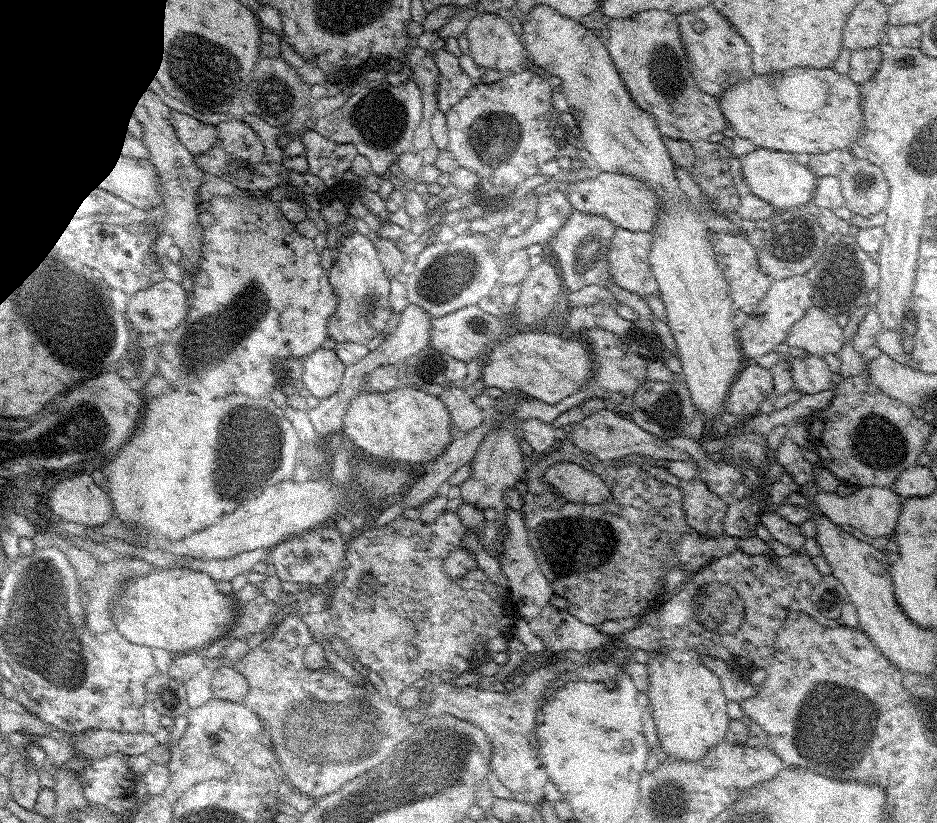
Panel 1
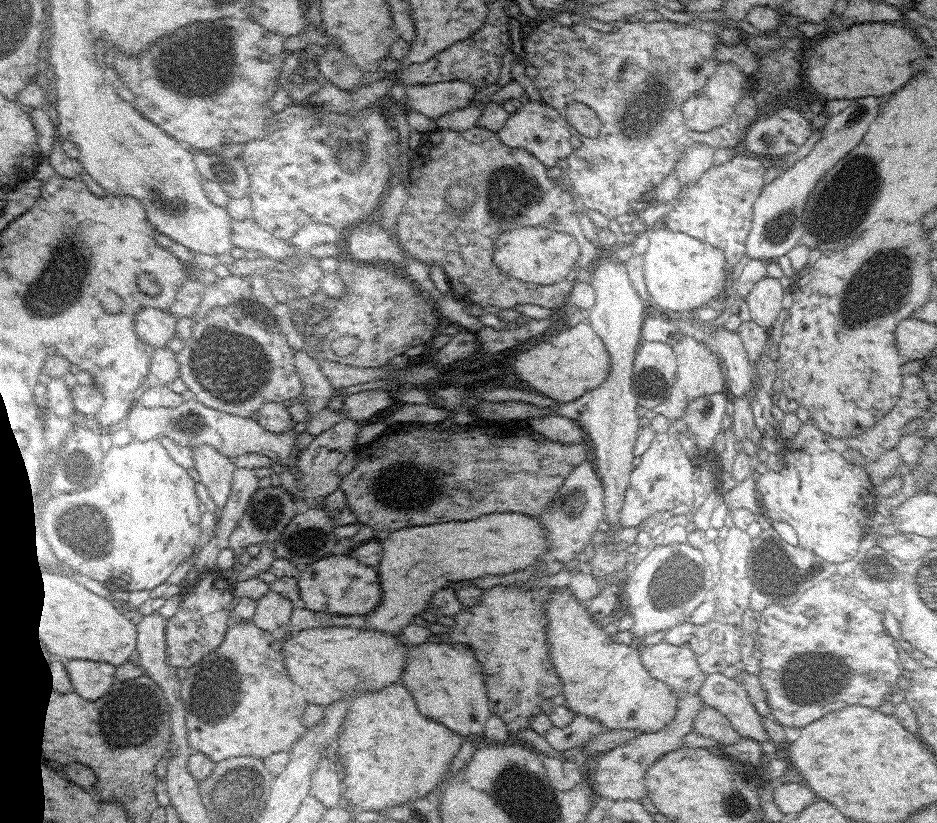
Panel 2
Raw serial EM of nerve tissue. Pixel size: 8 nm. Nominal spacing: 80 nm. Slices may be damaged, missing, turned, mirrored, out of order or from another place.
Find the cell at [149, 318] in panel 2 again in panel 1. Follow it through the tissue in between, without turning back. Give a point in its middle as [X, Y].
[918, 480]

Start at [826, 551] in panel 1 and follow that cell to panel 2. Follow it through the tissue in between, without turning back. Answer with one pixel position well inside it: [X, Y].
[127, 156]

